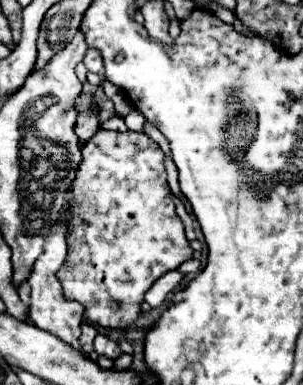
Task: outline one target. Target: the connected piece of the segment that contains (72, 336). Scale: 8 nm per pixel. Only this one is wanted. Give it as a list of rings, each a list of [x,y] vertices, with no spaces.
[[[65,220],[55,224],[51,228],[51,234],[45,238],[45,248],[43,248],[43,254],[37,258],[35,266],[33,266],[33,272],[29,276],[29,284],[31,284],[31,306],[29,306],[29,316],[31,316],[31,322],[41,328],[41,330],[47,330],[55,336],[59,336],[63,342],[67,344],[79,344],[79,334],[81,334],[81,322],[83,322],[83,308],[81,304],[77,302],[71,302],[71,300],[65,300],[61,296],[61,284],[59,280],[55,278],[55,272],[59,270],[59,266],[63,264],[65,260],[65,254],[67,254],[67,244],[65,244],[65,234],[67,234],[67,226],[65,226]]]

